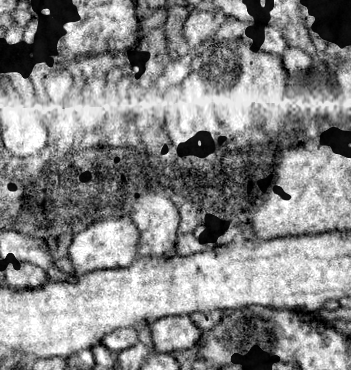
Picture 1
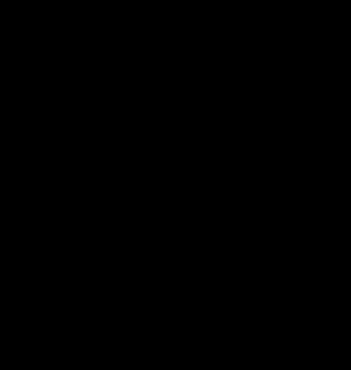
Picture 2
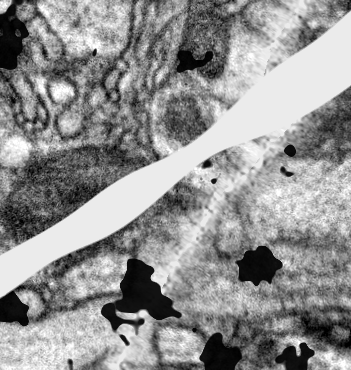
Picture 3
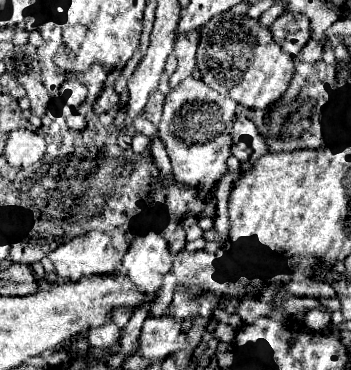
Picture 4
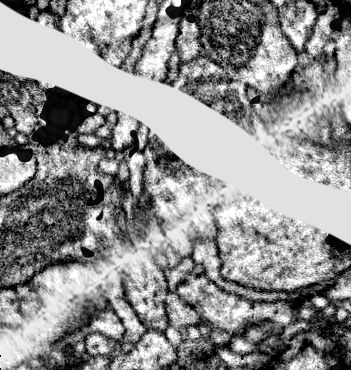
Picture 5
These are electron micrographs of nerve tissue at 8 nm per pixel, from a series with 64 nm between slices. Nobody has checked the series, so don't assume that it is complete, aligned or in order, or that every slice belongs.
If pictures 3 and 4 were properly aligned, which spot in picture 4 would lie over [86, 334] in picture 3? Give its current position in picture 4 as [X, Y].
[80, 310]

